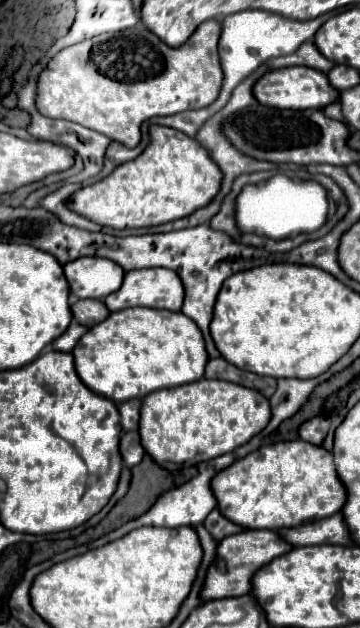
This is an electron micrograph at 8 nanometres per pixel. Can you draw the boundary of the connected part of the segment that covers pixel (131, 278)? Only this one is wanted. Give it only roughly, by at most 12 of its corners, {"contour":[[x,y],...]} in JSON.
{"contour":[[170,269],[124,275],[106,297],[110,311],[152,307],[178,311],[184,287]]}

